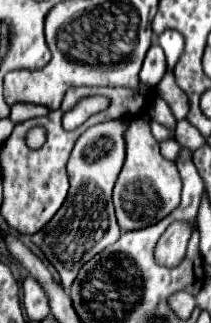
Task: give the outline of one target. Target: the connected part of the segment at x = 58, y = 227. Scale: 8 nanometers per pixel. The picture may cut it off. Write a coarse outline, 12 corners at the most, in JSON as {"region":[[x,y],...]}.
{"region":[[125,126],[79,136],[69,194],[33,242],[65,290],[117,242],[111,190]]}

